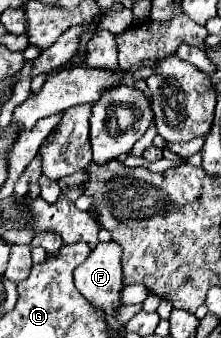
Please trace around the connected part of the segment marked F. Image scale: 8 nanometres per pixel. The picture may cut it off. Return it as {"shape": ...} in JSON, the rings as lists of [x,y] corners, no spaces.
{"shape":[[[99,242],[89,258],[75,268],[75,286],[93,306],[115,316],[123,290],[121,248],[115,242]]]}

